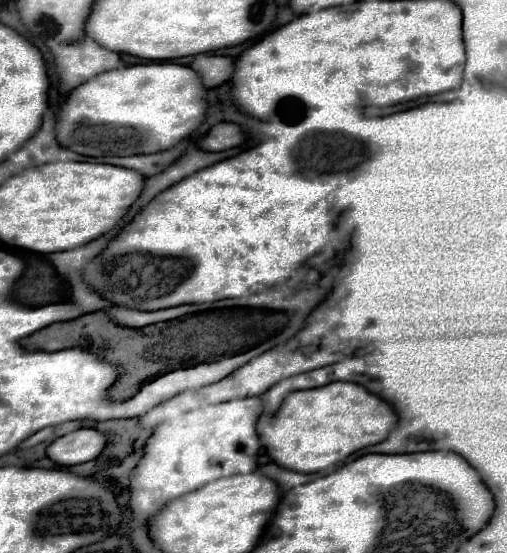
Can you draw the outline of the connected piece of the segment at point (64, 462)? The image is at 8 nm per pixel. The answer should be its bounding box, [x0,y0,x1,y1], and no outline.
[47,428,105,466]

